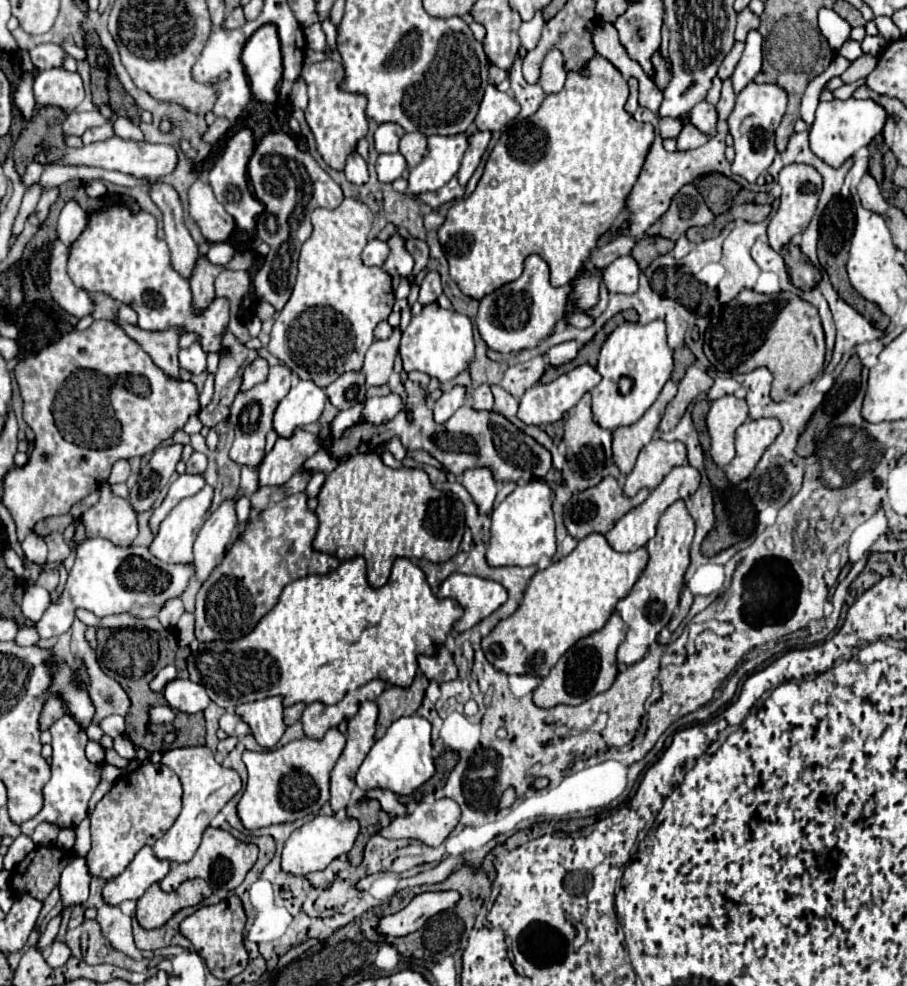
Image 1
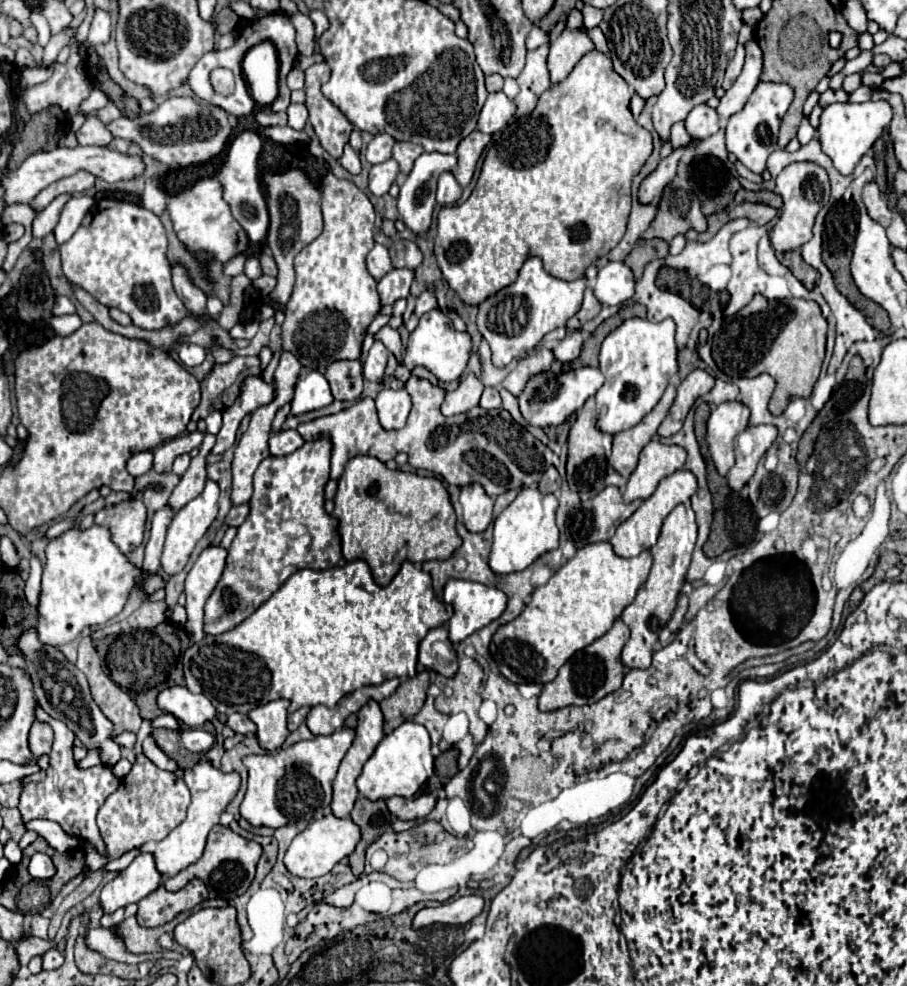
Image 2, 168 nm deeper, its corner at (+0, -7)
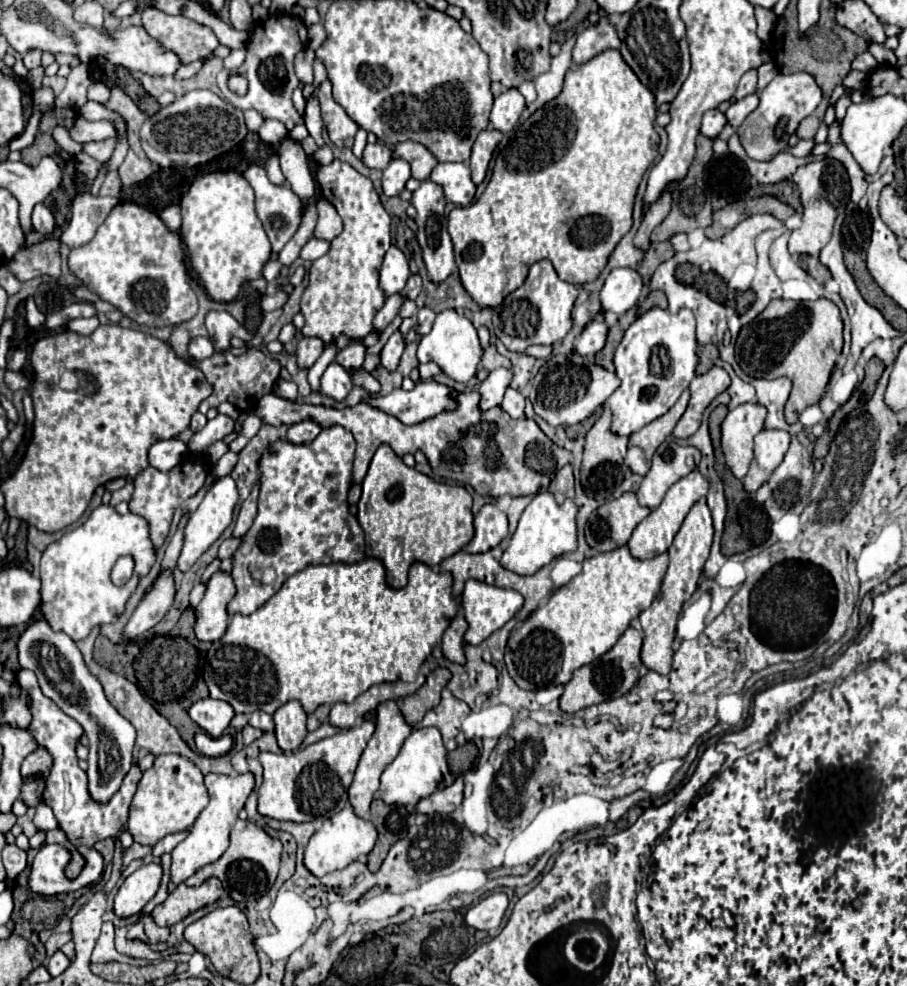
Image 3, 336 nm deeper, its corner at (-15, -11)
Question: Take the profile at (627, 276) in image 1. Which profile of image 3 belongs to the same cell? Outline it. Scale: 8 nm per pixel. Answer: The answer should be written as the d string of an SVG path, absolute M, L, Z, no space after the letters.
M616 268L608 274L602 290L600 290L600 302L606 312L624 314L630 310L640 294L642 294L642 278L632 268Z

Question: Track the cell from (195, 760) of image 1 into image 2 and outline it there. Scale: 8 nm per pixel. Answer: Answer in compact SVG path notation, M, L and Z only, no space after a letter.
M201 760L197 762L193 768L187 768L185 770L185 784L189 786L191 790L191 806L187 810L187 818L167 836L163 838L153 856L155 856L155 862L157 862L157 870L169 878L169 876L175 876L179 874L181 870L185 870L189 864L197 862L201 856L203 856L203 850L205 850L205 842L207 842L207 834L209 830L219 824L219 816L223 814L223 810L227 808L227 804L235 798L237 790L239 790L239 774L237 772L231 772L231 774L225 774L217 768L213 768L209 762Z

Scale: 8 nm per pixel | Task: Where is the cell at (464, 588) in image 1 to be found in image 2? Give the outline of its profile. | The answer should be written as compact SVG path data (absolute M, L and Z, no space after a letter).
M449 580L445 584L445 602L453 606L453 616L449 620L449 640L451 642L461 642L475 630L487 626L495 618L499 618L507 606L507 596L493 586L485 586L479 582L469 582L469 580Z

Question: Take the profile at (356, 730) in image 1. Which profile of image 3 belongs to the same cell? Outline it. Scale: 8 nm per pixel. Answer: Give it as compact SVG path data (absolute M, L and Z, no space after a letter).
M394 700L382 702L382 704L376 708L376 730L374 730L374 734L372 734L372 738L370 738L370 742L368 742L368 746L366 746L362 758L360 758L360 764L358 764L356 774L354 774L354 780L352 780L350 788L348 788L350 804L352 804L356 816L364 818L364 816L368 814L370 802L372 802L372 798L374 798L374 792L376 792L378 786L380 786L380 776L382 776L384 768L398 756L398 752L400 752L404 740L408 738L408 734L410 734L410 728L408 728L408 724L404 722L404 718L402 718L402 714L400 714L396 702L394 702Z

